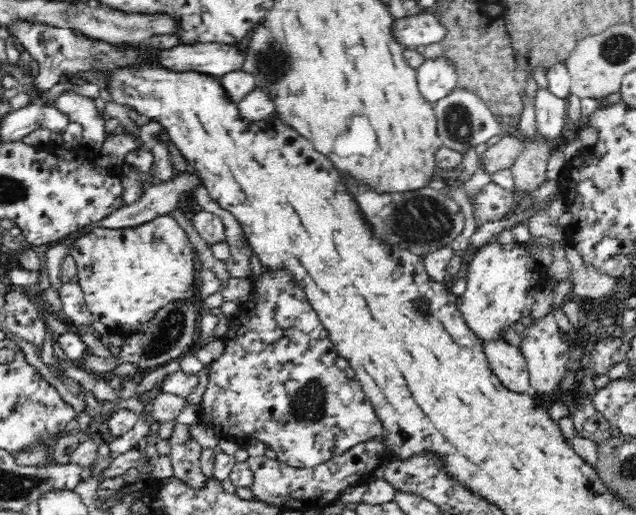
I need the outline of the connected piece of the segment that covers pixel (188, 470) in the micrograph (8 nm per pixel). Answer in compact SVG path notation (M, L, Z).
M176 422L168 440L173 477L190 487L190 490L206 490L210 477L201 469L199 455L202 447L189 436L188 426Z

